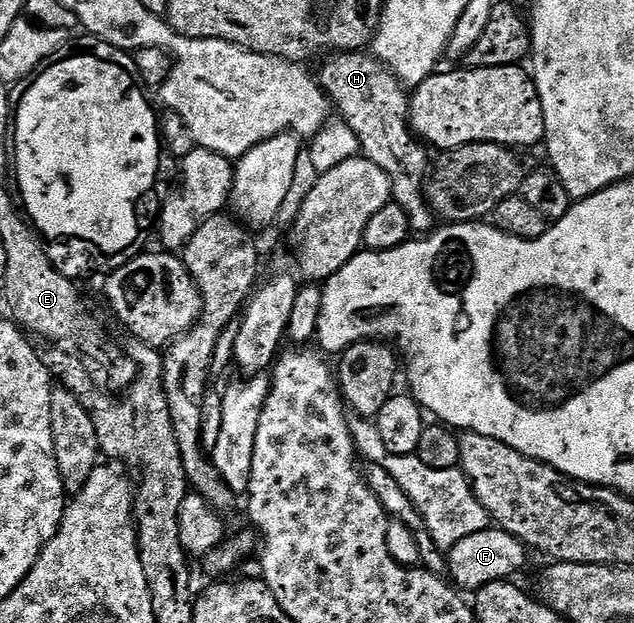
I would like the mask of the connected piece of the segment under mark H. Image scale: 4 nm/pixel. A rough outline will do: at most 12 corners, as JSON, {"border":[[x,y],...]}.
{"border":[[334,52],[320,81],[390,177],[415,235],[435,229],[410,94],[370,52]]}

